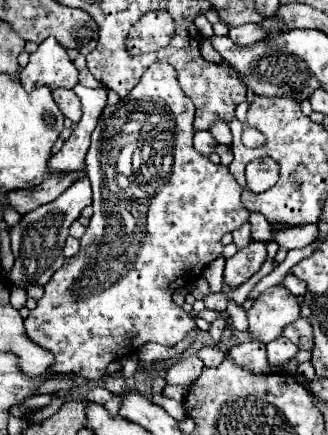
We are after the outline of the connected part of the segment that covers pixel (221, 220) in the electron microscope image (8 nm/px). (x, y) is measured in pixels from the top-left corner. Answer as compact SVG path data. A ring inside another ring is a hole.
M154 62L142 74L138 86L124 100L120 100L114 106L108 104L104 108L104 112L100 116L100 122L98 122L98 126L92 132L92 146L90 146L90 150L86 154L86 174L88 174L88 178L92 182L92 192L94 192L94 202L92 202L94 214L90 218L90 224L86 228L86 234L80 240L80 252L74 254L72 258L68 258L64 262L64 266L52 276L52 280L44 286L44 296L38 300L38 306L34 310L30 310L28 318L24 320L28 338L36 340L40 346L48 348L56 356L56 362L52 366L52 372L54 374L86 372L86 378L88 380L100 380L100 378L104 378L106 366L110 362L120 360L120 358L124 358L124 356L140 350L140 346L144 346L148 342L156 342L156 344L162 344L162 346L174 346L192 328L196 328L194 318L190 318L188 312L184 312L178 304L172 302L172 294L174 294L174 290L182 288L184 284L194 282L194 276L192 275L194 272L196 272L196 276L201 275L202 270L210 262L214 262L216 258L220 258L222 248L224 248L220 244L220 238L224 234L228 234L228 232L238 230L244 222L248 222L250 212L244 210L244 204L240 202L242 188L238 186L238 182L230 174L228 166L214 164L214 162L210 162L208 156L204 156L204 154L200 154L200 152L194 150L194 146L192 146L192 138L194 138L192 122L194 122L194 104L184 94L184 90L180 88L178 78L176 78L176 70L170 64L166 64L166 62Z

